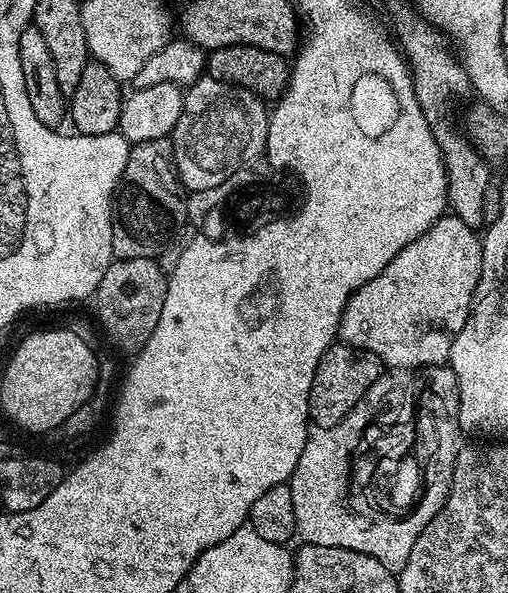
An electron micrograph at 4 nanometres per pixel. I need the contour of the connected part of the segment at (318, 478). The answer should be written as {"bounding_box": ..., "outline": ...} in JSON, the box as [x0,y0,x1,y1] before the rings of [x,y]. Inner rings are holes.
{"bounding_box":[289,422,449,573],"outline":[[[348,422],[334,427],[313,427],[307,437],[307,445],[303,445],[303,454],[299,456],[299,465],[289,478],[291,502],[295,505],[297,518],[297,535],[311,545],[327,545],[342,547],[359,553],[367,553],[375,557],[394,573],[400,573],[407,565],[407,557],[411,557],[411,549],[415,549],[415,541],[423,529],[439,513],[441,504],[449,496],[449,488],[445,485],[434,485],[424,502],[420,502],[420,512],[410,518],[395,521],[369,515],[349,504],[349,470],[353,467],[353,447],[349,444]]]}

